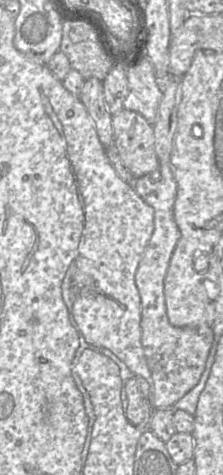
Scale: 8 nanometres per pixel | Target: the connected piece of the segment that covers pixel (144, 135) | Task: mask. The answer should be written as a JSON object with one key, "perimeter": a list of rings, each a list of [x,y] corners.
{"perimeter":[[[121,110],[112,115],[113,142],[126,169],[139,178],[159,170],[153,125],[140,114]]]}

